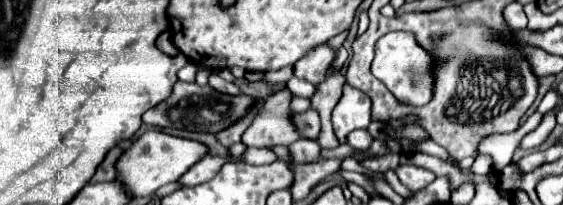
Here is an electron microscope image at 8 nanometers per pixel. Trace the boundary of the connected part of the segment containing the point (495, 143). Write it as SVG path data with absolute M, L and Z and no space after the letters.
M534 112L516 132L510 132L508 136L488 136L488 138L484 138L484 140L480 142L480 152L492 156L496 170L504 168L504 164L510 164L510 162L512 162L510 152L516 150L518 142L520 142L528 132L532 132L532 130L542 122L542 118L544 118L544 116L542 116L540 112Z

